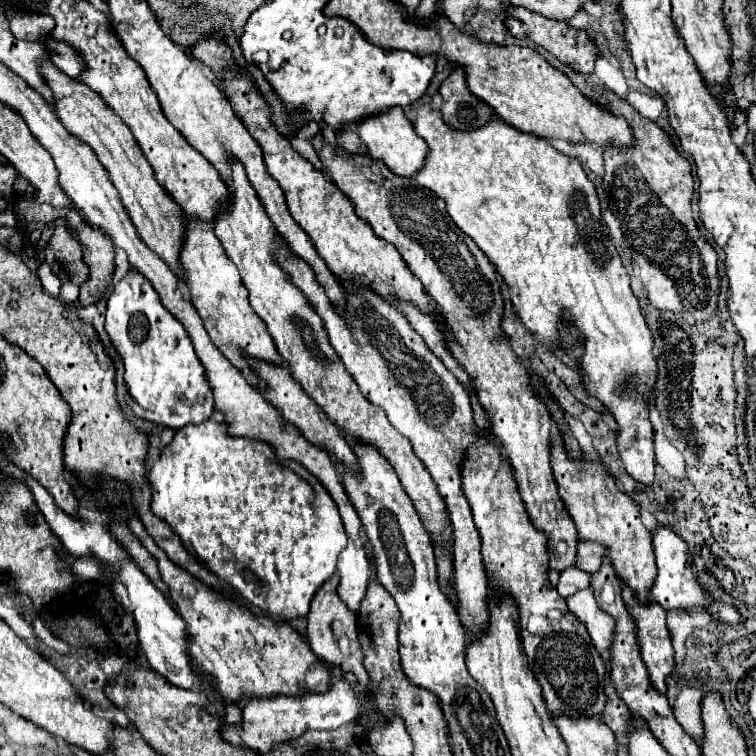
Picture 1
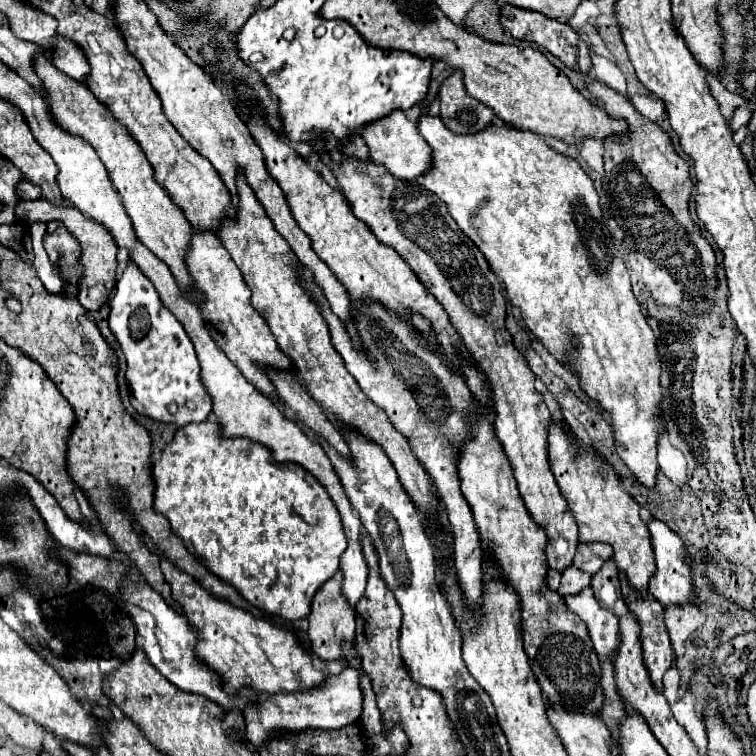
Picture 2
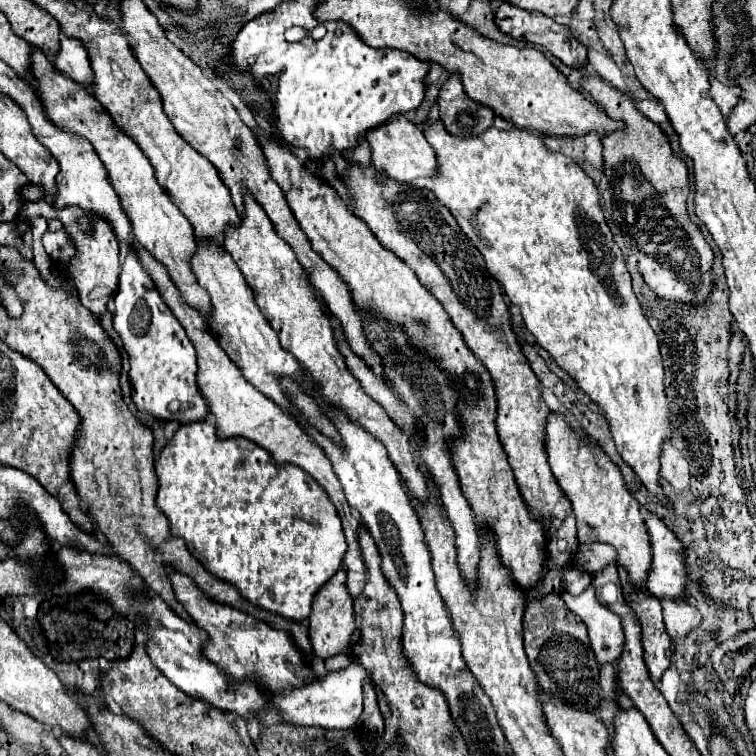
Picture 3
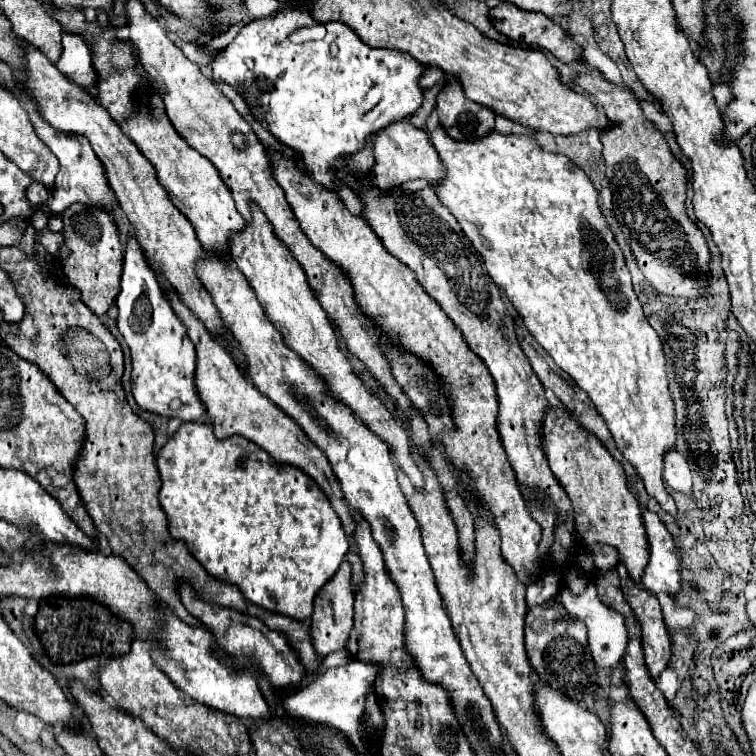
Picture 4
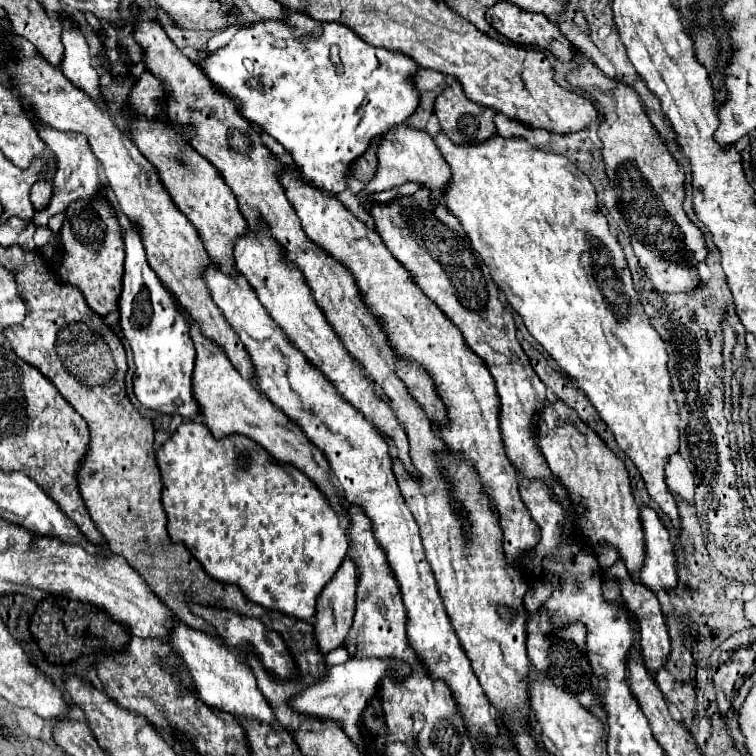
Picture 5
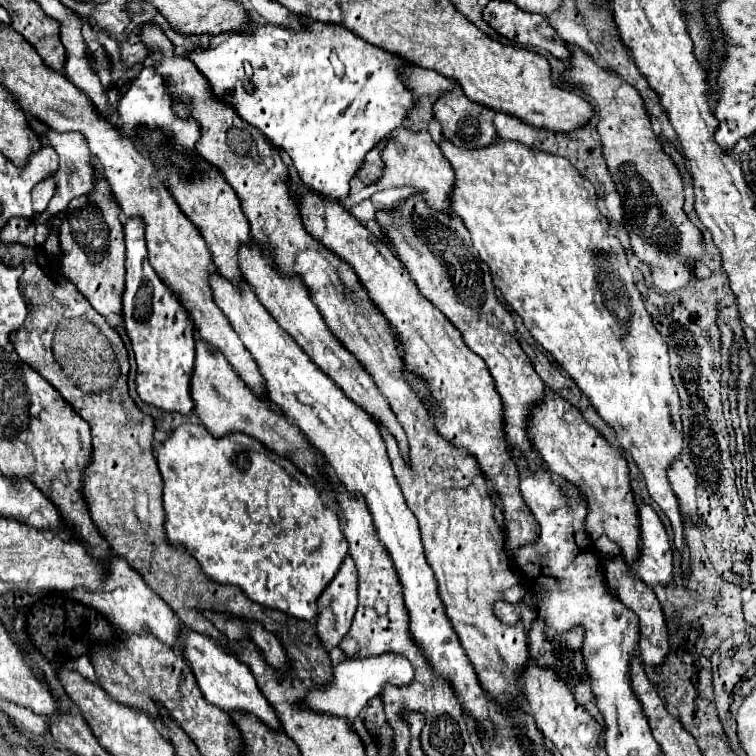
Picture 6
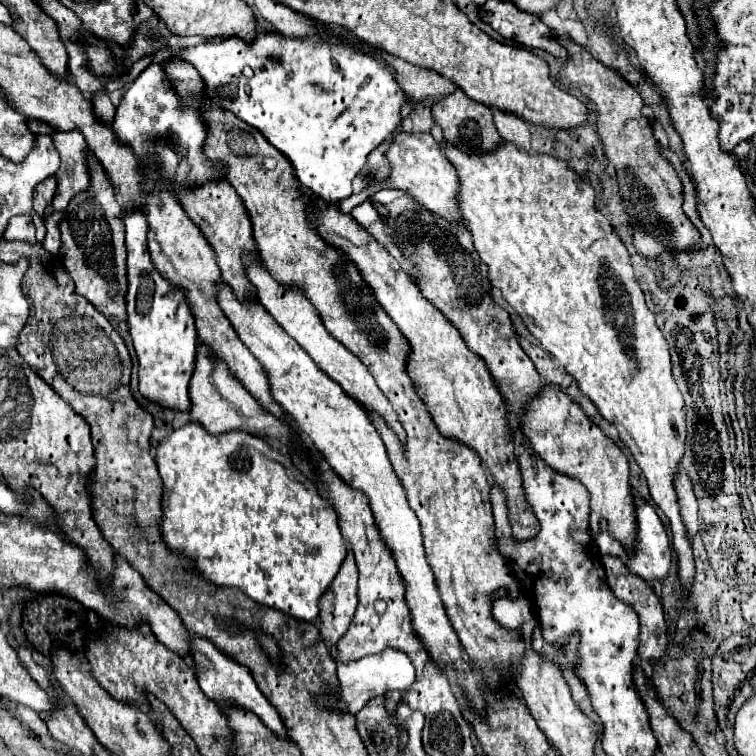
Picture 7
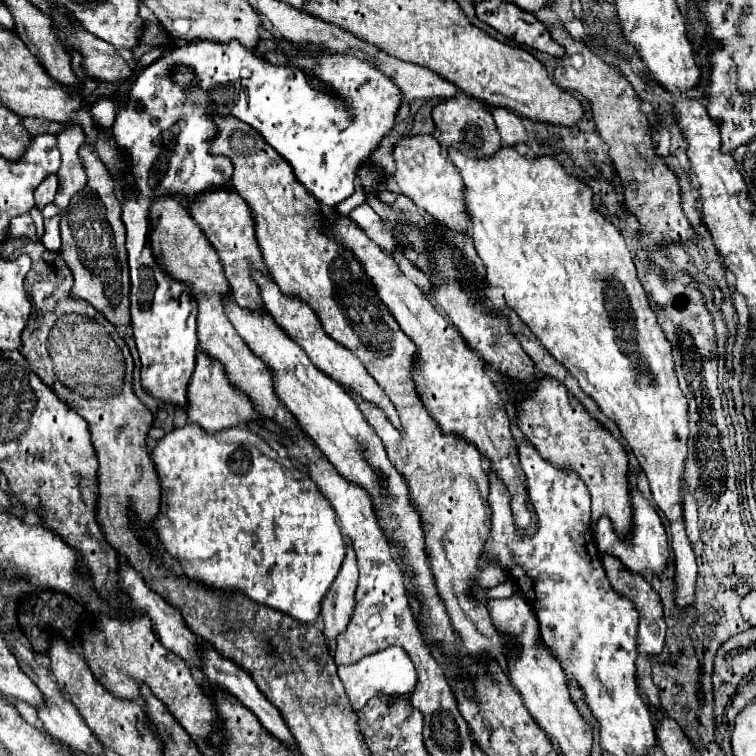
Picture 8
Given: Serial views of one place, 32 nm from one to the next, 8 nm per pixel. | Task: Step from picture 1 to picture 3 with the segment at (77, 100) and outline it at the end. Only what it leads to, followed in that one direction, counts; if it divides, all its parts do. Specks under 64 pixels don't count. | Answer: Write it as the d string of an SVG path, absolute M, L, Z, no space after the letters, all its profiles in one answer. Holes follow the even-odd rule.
M32 52L32 62L30 62L32 74L36 76L38 84L34 86L38 96L42 98L44 110L48 120L72 134L84 136L100 156L102 164L108 170L110 184L114 186L116 194L120 196L122 208L128 214L134 230L134 240L144 246L158 262L162 262L168 268L170 278L178 286L182 298L194 306L198 312L206 314L210 308L210 298L208 294L196 284L196 278L190 270L190 256L196 250L196 238L192 224L186 220L186 216L172 204L168 198L168 192L156 182L154 178L154 168L144 156L144 152L138 148L138 144L112 120L110 112L92 96L92 92L62 74L52 66L52 62L40 52Z

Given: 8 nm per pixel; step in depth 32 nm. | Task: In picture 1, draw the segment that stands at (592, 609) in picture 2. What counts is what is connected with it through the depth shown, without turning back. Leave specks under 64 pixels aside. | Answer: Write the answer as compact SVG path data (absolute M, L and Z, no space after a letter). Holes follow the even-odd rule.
M592 590L576 592L574 596L566 598L568 610L580 618L580 622L588 628L588 634L600 654L608 654L612 632L614 632L614 618L606 612L602 612L596 606L596 600L592 596Z

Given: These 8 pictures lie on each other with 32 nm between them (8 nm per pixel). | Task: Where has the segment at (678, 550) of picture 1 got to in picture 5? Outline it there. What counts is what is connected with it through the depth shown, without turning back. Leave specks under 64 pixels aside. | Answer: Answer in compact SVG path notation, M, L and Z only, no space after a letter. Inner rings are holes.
M648 506L642 508L642 528L646 540L646 562L640 570L640 582L646 588L652 588L652 592L676 590L676 554L672 550L670 534L658 514Z

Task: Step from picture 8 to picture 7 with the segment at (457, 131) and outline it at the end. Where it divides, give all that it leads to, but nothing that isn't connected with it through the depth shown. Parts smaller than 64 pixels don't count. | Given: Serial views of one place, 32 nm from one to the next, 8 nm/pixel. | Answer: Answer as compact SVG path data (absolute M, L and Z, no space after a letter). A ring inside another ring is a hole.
M456 88L452 96L444 96L442 100L438 100L432 106L432 116L442 126L444 140L448 140L448 144L462 148L464 152L486 152L500 142L500 134L492 122L492 110L484 104L472 102L460 88Z

